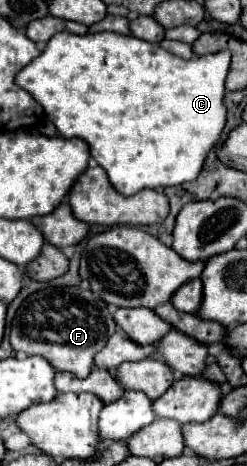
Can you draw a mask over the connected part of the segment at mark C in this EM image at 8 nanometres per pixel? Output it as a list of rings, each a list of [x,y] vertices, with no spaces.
[[[118,32],[98,34],[54,34],[46,50],[20,70],[16,84],[28,90],[46,110],[62,136],[82,138],[90,146],[92,158],[108,172],[112,186],[132,196],[142,188],[178,186],[198,178],[208,152],[220,142],[226,126],[226,76],[230,52],[194,56],[184,60],[160,44],[124,36]]]

